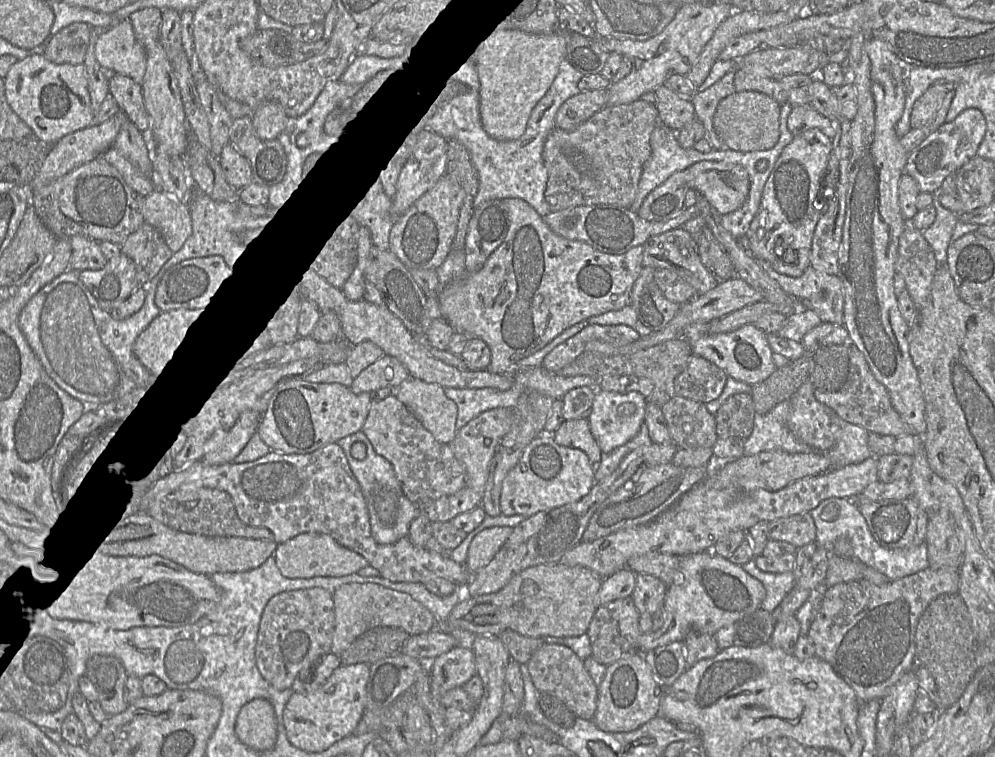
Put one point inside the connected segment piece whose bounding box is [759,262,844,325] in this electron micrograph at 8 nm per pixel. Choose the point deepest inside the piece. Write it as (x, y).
(823, 293)

